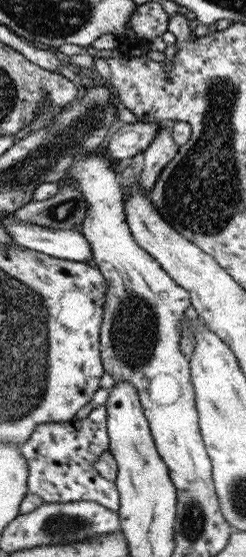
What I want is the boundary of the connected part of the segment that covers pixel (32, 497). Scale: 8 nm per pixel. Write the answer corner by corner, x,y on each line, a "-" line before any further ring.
94,407
83,419
47,423
37,426
29,439
19,445
20,455
27,467
27,494
21,503
21,512
31,511
39,503
95,502
117,511
119,495
115,483
102,479
92,468
92,462
108,450
106,408

